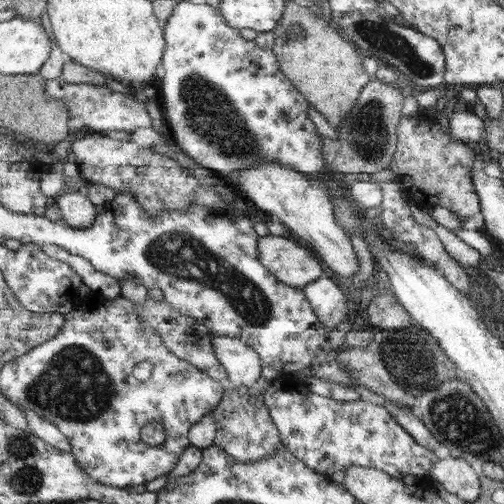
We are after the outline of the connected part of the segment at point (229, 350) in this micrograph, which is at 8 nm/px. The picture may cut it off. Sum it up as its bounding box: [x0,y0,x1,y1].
[213,336,264,388]

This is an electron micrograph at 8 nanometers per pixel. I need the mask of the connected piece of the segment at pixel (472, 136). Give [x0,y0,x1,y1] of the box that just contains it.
[448,112,487,143]

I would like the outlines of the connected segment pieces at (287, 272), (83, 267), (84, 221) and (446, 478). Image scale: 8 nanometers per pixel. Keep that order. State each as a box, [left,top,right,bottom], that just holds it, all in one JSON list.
[[259,234,325,288],[39,244,121,299],[57,190,97,228],[429,456,482,503]]

